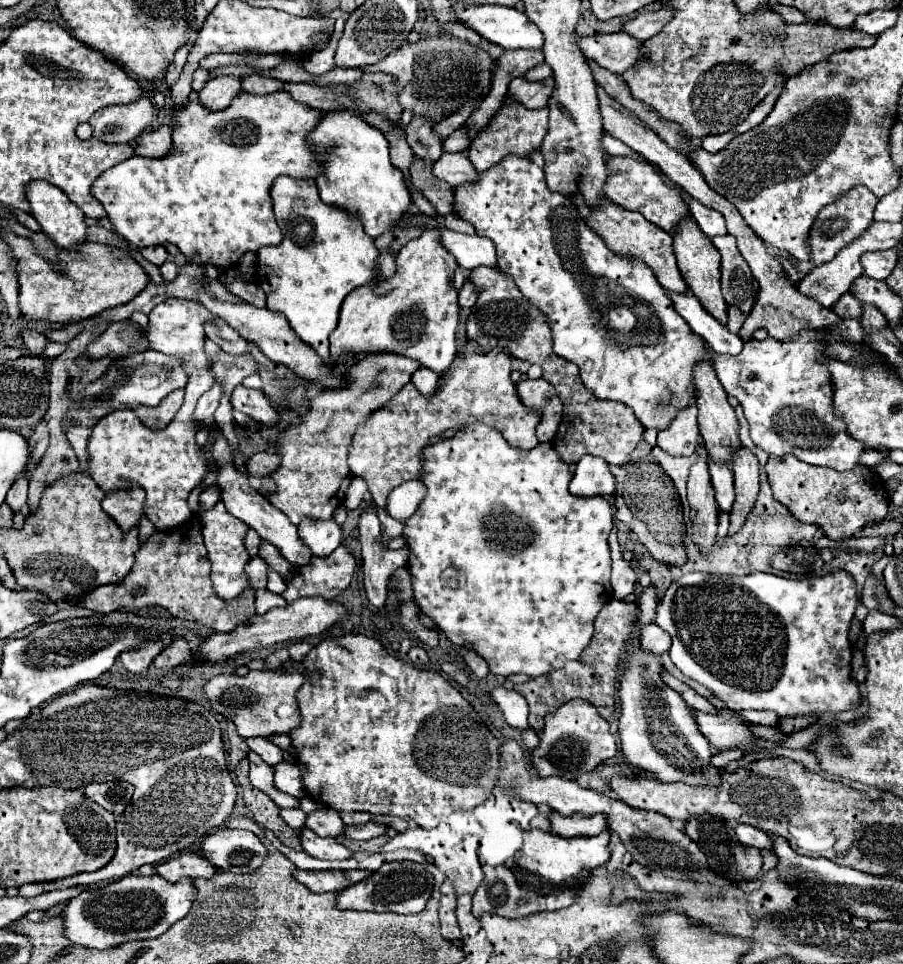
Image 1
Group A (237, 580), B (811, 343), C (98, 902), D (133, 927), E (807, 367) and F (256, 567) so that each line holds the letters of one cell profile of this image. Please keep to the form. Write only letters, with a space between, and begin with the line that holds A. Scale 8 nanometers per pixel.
A
B E
C D
F

